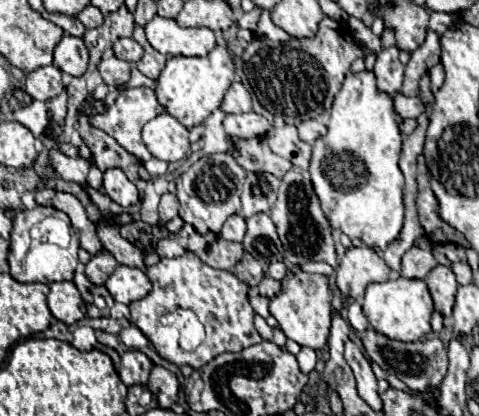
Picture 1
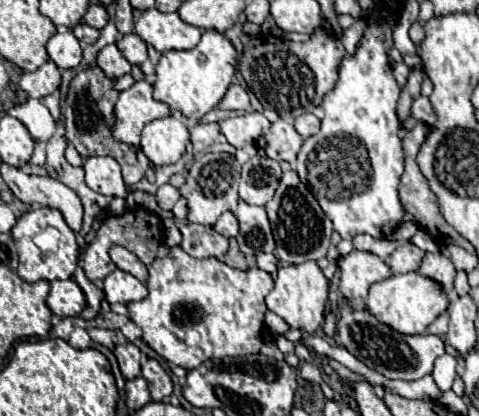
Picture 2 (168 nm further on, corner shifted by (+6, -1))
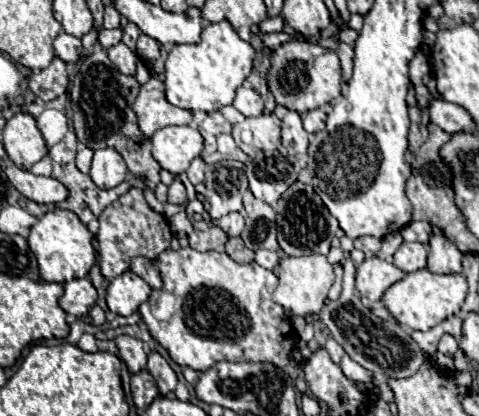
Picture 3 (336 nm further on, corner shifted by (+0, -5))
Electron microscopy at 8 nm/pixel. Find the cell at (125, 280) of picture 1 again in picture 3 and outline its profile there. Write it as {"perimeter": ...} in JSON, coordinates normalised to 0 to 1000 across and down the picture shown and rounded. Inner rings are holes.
{"perimeter":[[[267,649],[230,678],[221,702],[221,726],[238,755],[271,760],[288,750],[288,736],[309,721],[313,702],[317,692],[288,659]]]}

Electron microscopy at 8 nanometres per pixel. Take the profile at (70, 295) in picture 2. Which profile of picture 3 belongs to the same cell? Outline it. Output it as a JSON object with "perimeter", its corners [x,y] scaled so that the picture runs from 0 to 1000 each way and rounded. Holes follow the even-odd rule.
{"perimeter":[[[159,668],[134,688],[134,712],[125,716],[125,740],[134,740],[134,750],[142,750],[142,755],[175,764],[200,731],[200,716],[205,716],[205,702],[192,688],[192,678],[184,668]]]}

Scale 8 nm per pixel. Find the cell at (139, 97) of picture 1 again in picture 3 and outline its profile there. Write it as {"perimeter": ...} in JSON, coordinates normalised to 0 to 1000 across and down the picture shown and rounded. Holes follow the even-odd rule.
{"perimeter":[[[322,183],[296,207],[296,216],[280,245],[280,269],[288,279],[292,313],[309,332],[342,303],[397,298],[401,293],[401,269],[372,260],[372,255],[359,255],[347,240],[342,197],[322,188]]]}

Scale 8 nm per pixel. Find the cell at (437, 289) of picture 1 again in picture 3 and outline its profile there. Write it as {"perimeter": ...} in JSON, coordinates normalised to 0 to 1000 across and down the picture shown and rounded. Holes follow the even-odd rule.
{"perimeter":[[[923,563],[894,582],[894,649],[910,659],[948,659],[965,649],[965,606]]]}

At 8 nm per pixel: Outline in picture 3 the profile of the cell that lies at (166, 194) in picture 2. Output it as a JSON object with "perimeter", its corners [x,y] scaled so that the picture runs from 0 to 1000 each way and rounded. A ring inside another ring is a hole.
{"perimeter":[[[367,428],[355,442],[355,452],[351,452],[351,486],[359,486],[359,490],[384,490],[384,481],[388,481],[388,452],[376,438],[376,428]]]}

